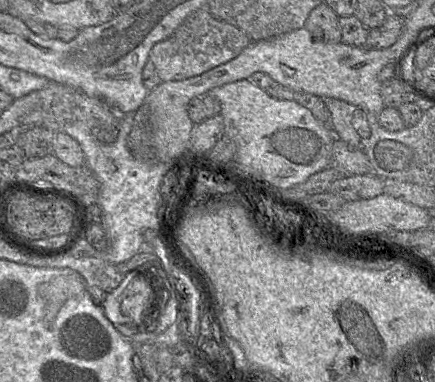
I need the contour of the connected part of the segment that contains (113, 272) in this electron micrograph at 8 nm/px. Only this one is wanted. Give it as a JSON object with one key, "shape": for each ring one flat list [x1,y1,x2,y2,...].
{"shape":[[73,258,73,264,69,264,68,267,60,268,70,268,78,272,84,279,94,303,99,305,101,305,104,302,108,293,113,291,116,287,120,287,120,281,123,276,119,272,117,272,116,265,108,261,105,261,103,258]]}

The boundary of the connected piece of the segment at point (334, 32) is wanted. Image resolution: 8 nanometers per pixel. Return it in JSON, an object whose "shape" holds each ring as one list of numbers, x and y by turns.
{"shape":[[325,3,319,4,310,12,304,28,320,42,334,44,342,41,339,17]]}

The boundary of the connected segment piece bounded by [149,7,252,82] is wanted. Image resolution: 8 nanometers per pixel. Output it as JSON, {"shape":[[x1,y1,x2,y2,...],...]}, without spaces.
{"shape":[[205,7,191,13,169,38,156,43,149,52,149,61,161,82,181,81,229,62,251,42,242,30,217,19]]}

